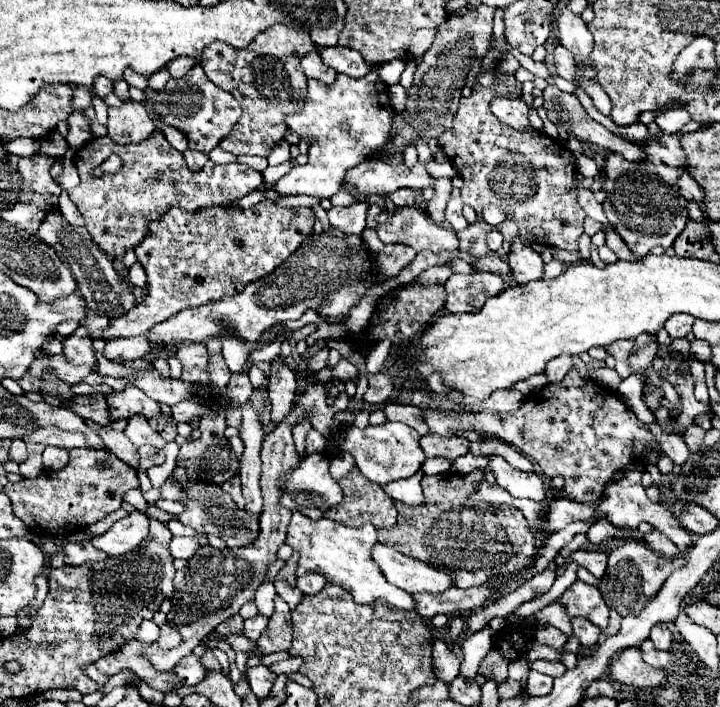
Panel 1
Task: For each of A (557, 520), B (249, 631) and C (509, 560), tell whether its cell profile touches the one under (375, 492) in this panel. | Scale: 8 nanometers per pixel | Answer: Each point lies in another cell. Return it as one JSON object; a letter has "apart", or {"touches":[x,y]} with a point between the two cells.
{"A":"apart","B":"apart","C":{"touches":[396,518]}}

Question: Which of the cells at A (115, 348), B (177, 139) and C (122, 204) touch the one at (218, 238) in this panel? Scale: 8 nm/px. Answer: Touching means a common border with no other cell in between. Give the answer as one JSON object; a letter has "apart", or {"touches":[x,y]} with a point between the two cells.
{"A":{"touches":[125,337]},"B":"apart","C":{"touches":[161,216]}}

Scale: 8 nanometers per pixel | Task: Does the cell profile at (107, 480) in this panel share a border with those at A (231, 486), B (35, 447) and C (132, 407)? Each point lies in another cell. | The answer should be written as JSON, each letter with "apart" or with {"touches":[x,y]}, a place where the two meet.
{"A":"apart","B":{"touches":[79,447]},"C":"apart"}

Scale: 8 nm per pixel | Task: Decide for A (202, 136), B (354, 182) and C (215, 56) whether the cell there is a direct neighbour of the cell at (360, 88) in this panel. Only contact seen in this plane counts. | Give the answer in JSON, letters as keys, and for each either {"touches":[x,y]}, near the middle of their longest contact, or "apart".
{"A":"apart","B":{"touches":[349,168]},"C":{"touches":[298,109]}}

